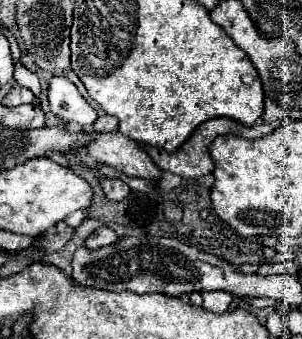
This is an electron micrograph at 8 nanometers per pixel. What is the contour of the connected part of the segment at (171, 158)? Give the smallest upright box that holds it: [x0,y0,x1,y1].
[144,117,286,179]

